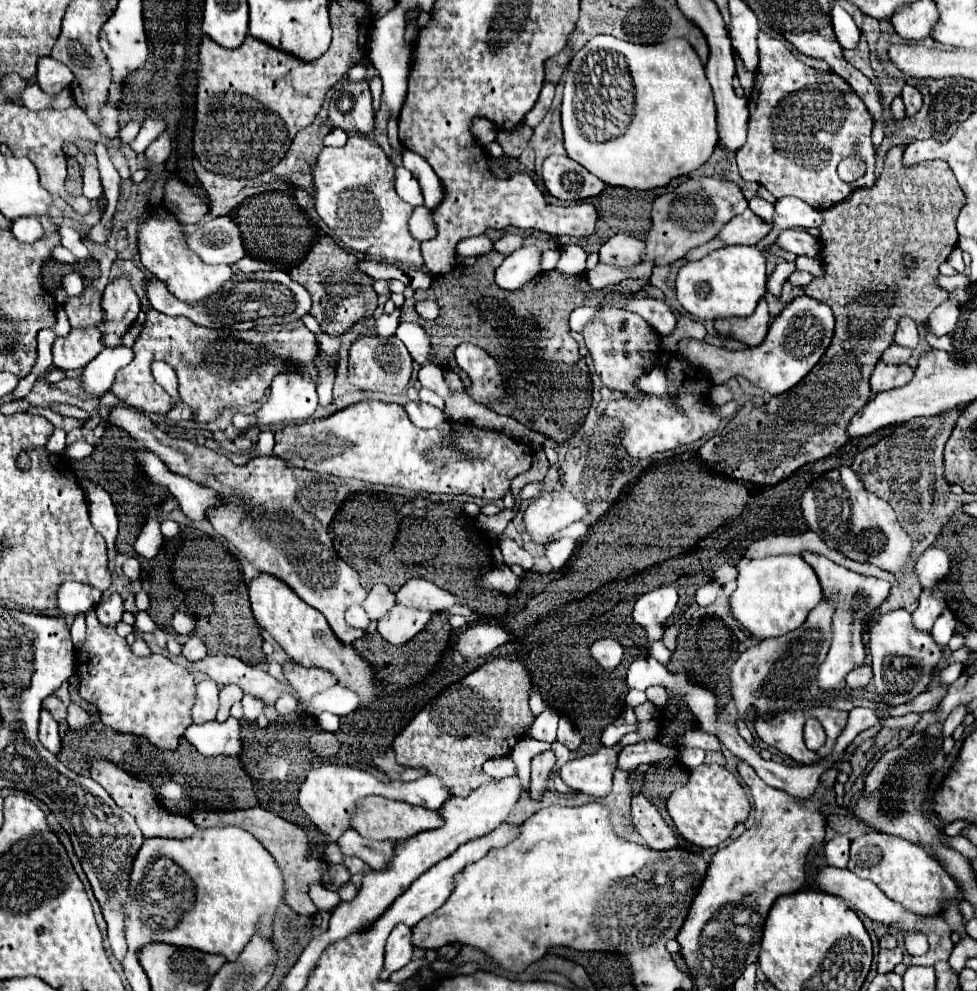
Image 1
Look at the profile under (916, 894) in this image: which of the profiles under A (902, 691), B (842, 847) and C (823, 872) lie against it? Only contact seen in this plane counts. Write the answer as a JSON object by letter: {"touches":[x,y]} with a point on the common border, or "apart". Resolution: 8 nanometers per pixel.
{"A":"apart","B":{"touches":[849,854]},"C":{"touches":[884,892]}}

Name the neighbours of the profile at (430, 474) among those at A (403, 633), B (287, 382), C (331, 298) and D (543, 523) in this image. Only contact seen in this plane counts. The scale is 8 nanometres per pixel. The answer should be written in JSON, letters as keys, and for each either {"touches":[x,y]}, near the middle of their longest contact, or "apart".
{"A":"apart","B":{"touches":[299,423]},"C":"apart","D":"apart"}

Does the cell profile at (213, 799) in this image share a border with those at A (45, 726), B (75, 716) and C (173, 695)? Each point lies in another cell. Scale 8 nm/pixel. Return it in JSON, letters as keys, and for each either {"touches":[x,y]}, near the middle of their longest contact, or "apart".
{"A":{"touches":[61,747]},"B":{"touches":[87,712]},"C":{"touches":[115,729]}}

